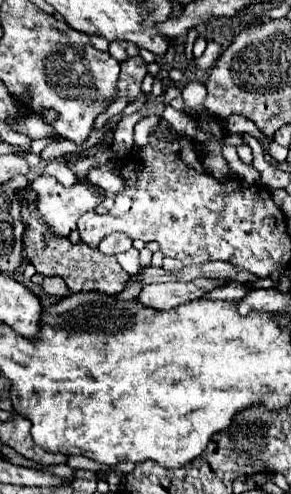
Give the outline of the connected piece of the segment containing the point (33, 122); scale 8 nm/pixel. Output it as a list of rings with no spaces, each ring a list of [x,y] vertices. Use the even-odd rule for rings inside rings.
[[[27,116],[21,124],[19,124],[19,132],[31,136],[33,140],[39,140],[39,138],[45,138],[45,136],[55,136],[55,130],[51,130],[51,126],[43,124],[37,116]]]

